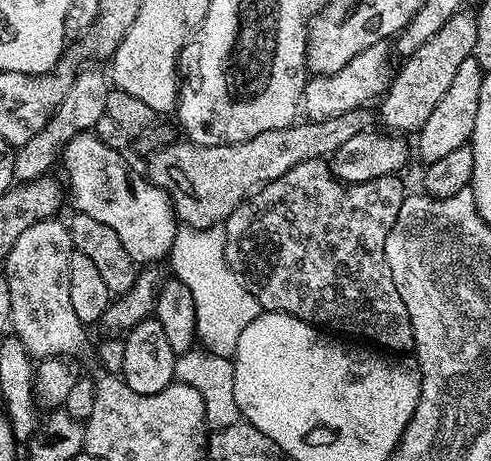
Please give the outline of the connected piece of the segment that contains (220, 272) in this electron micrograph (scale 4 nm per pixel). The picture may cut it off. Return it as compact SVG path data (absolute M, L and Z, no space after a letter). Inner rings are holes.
M184 225L178 226L177 236L173 242L173 248L169 250L168 254L168 263L170 262L173 265L172 274L176 278L180 279L183 285L187 285L187 289L191 289L191 301L195 301L195 325L197 326L197 337L196 342L200 344L204 350L215 353L219 357L224 359L233 359L237 353L237 346L239 345L239 335L247 329L247 325L251 325L251 321L255 321L255 317L260 315L262 310L261 306L257 303L257 298L251 294L248 287L245 285L245 280L241 278L240 275L234 273L229 264L225 262L225 232L220 226L216 227L186 227Z

